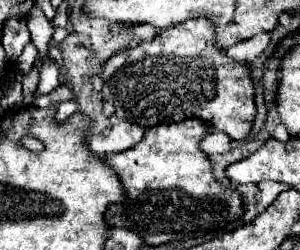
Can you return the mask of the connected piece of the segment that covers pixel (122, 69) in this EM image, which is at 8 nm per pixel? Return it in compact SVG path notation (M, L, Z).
M203 17L167 27L153 41L149 43L143 41L135 47L129 47L113 55L107 61L101 79L105 79L101 97L115 105L115 115L119 119L127 119L145 127L161 123L179 123L187 117L197 117L209 123L213 131L223 131L231 139L241 141L249 135L257 113L251 69L245 63L227 57L225 51L221 51L215 45L215 33L211 33L211 21L203 21Z

